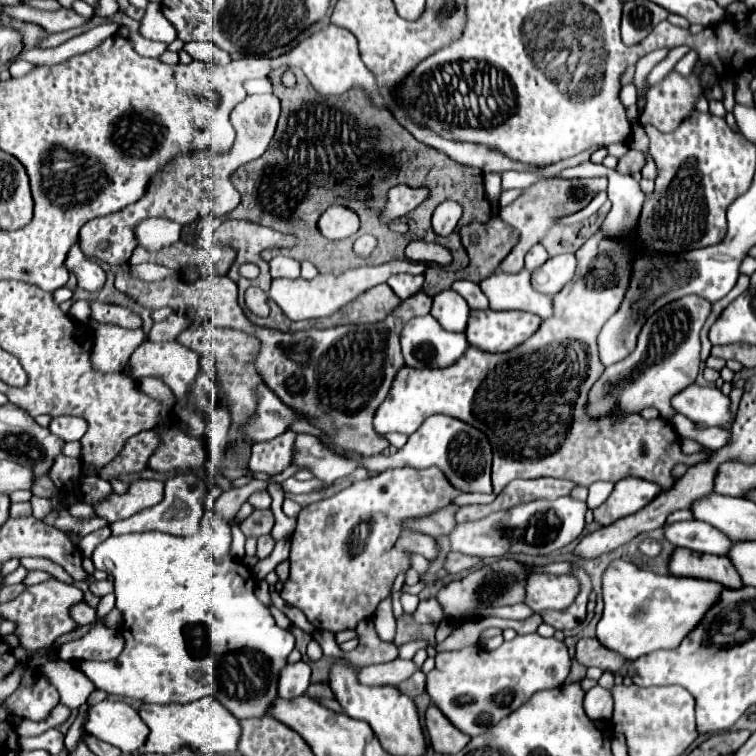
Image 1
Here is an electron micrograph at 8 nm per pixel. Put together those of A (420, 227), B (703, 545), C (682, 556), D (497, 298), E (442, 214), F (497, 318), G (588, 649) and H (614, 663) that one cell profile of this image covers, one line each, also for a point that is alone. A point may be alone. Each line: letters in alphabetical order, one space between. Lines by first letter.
A
B
C
D
E
F
G H

